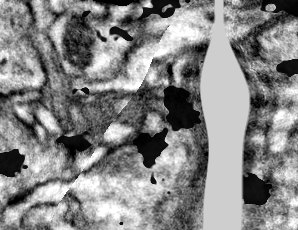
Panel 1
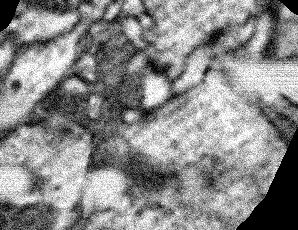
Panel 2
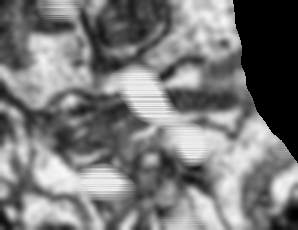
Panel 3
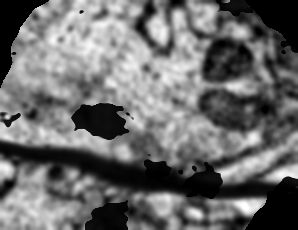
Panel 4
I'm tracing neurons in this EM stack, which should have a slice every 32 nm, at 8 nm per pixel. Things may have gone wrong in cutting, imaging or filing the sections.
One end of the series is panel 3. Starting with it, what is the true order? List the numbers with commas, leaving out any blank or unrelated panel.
3, 1, 2, 4

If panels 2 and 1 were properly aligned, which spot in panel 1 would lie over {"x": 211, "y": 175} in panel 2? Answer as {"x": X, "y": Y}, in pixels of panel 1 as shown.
{"x": 179, "y": 215}

